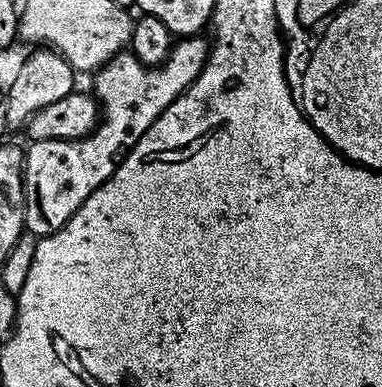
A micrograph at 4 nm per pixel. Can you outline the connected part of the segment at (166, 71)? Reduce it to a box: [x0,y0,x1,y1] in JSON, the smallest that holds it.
[24,34,210,238]

